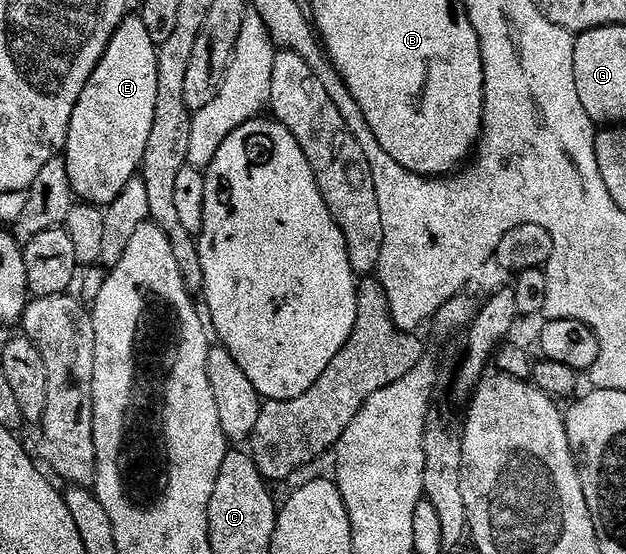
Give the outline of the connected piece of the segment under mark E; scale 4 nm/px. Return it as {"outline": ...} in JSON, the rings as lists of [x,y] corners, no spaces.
{"outline":[[[142,16],[124,17],[113,39],[109,39],[109,47],[105,55],[101,55],[93,75],[89,75],[89,83],[85,83],[85,91],[81,91],[81,99],[77,99],[77,107],[73,107],[73,119],[69,123],[65,156],[71,190],[80,202],[98,207],[111,205],[113,199],[125,191],[125,183],[129,183],[129,179],[140,172],[145,147],[149,147],[149,131],[153,131],[153,119],[157,111],[158,62],[158,48],[149,36]]]}

